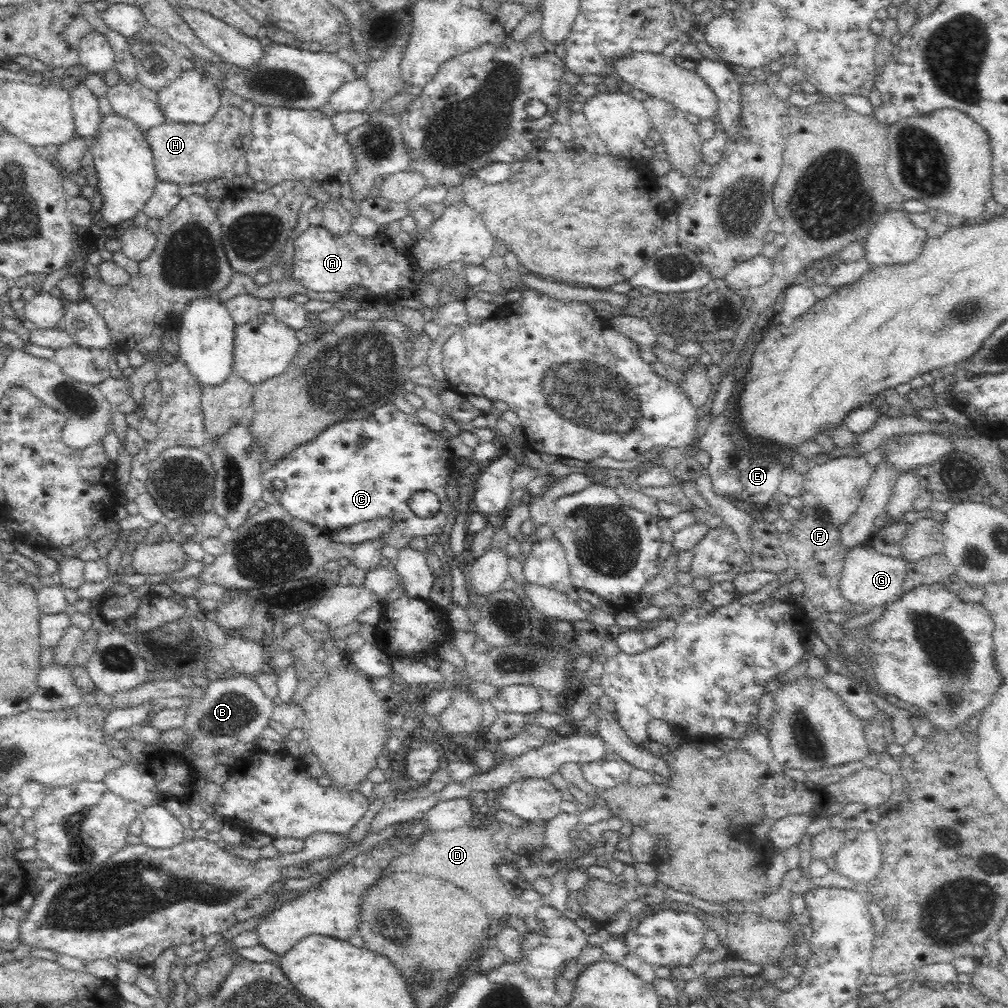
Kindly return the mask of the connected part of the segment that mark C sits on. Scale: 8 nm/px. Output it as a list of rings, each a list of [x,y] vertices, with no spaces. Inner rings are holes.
[[[392,402],[381,405],[364,418],[340,420],[318,432],[306,444],[297,445],[283,460],[263,472],[263,488],[276,495],[279,502],[294,518],[312,523],[327,533],[351,527],[354,524],[374,518],[391,518],[393,529],[389,535],[382,536],[387,545],[398,550],[406,546],[414,536],[440,535],[451,512],[451,501],[446,486],[454,472],[454,454],[444,446],[444,436],[440,432],[426,428],[417,415],[404,414]],[[274,479],[286,483],[283,492],[272,487]],[[428,490],[438,497],[438,512],[428,518],[420,518],[409,507],[408,499],[417,492]]]

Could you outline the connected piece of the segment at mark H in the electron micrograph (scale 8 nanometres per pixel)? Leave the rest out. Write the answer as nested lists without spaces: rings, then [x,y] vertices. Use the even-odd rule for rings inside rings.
[[[222,104],[206,124],[164,121],[145,134],[153,152],[158,180],[177,185],[220,180],[223,172],[232,170],[253,140],[250,116],[242,111],[242,107],[226,104]]]

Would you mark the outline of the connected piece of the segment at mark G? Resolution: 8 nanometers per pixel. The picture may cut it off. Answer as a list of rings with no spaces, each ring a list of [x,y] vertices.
[[[858,545],[848,553],[839,580],[839,589],[844,598],[854,604],[884,606],[898,600],[903,595],[904,577],[907,575],[907,562],[876,552],[869,545]]]

